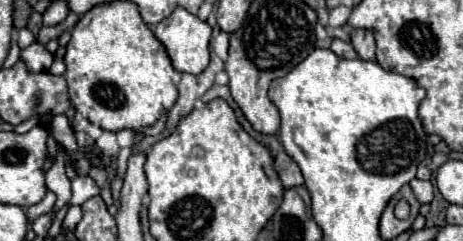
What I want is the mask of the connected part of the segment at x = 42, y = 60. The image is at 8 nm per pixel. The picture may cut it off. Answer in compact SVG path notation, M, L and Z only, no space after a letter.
M32 43L30 47L22 49L22 61L26 63L28 71L36 73L36 71L48 71L54 57L52 53L48 53L48 49L40 43Z

